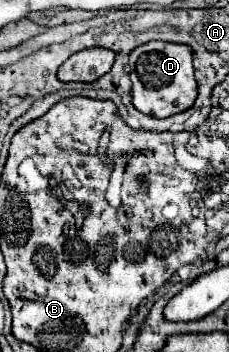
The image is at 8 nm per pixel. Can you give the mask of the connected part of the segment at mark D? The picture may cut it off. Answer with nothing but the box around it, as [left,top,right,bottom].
[130,40,198,118]

